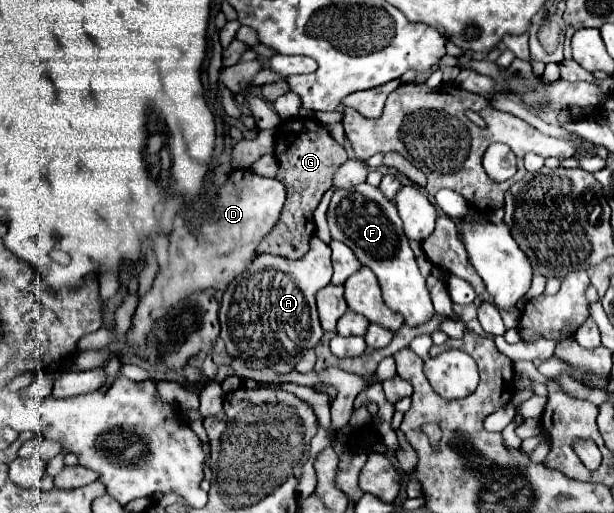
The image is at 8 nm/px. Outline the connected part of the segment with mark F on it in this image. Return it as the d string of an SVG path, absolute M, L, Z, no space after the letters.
M361 183L355 189L335 191L327 209L327 221L331 237L349 245L361 265L369 267L377 275L385 303L401 313L409 327L423 325L435 315L425 277L415 263L415 255L403 233L397 207L387 197L383 197L379 189Z

